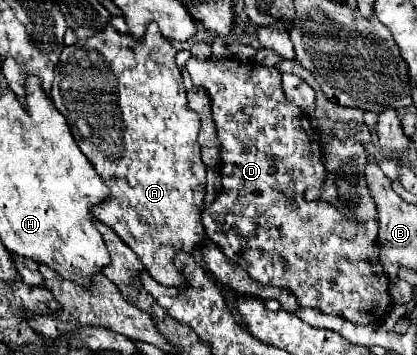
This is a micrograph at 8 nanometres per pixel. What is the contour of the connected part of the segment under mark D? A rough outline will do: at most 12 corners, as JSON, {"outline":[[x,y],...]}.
{"outline":[[190,58],[220,138],[208,238],[300,306],[380,324],[378,220],[306,190],[282,72]]}

